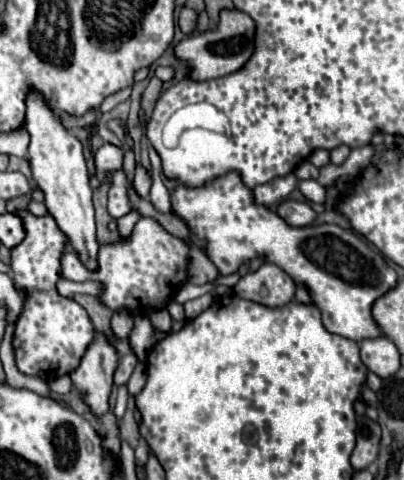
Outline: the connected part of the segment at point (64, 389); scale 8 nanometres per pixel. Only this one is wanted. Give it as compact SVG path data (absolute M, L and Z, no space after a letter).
M61 376L61 378L57 378L57 380L51 380L49 382L49 388L53 390L53 392L57 392L57 394L67 394L69 390L71 390L71 378L69 376Z

